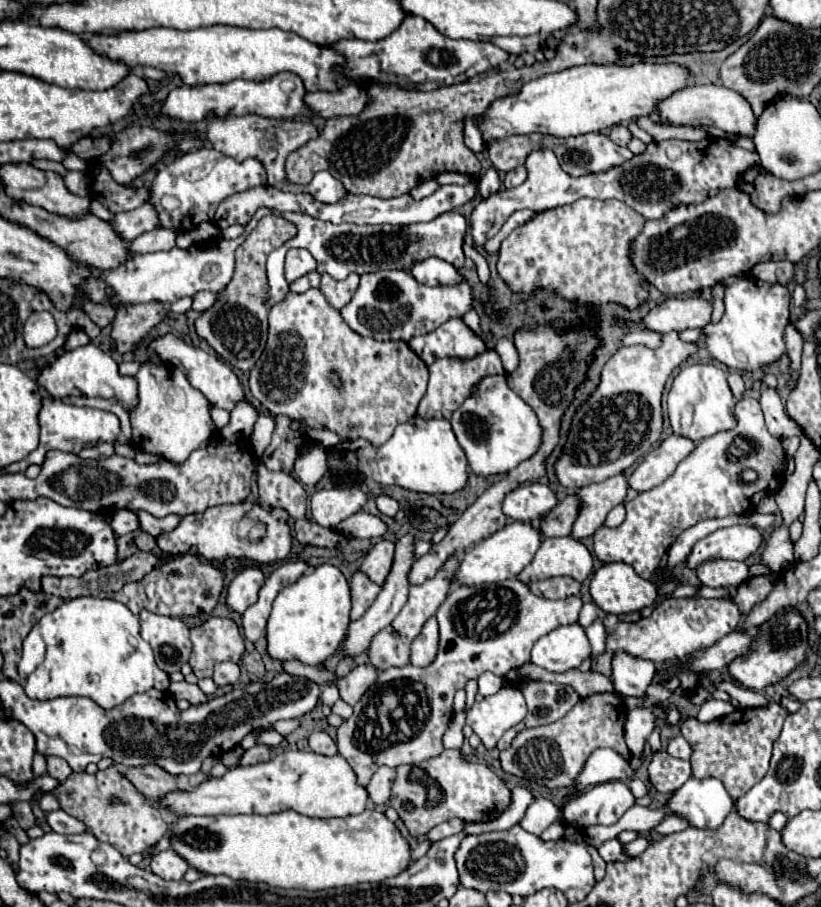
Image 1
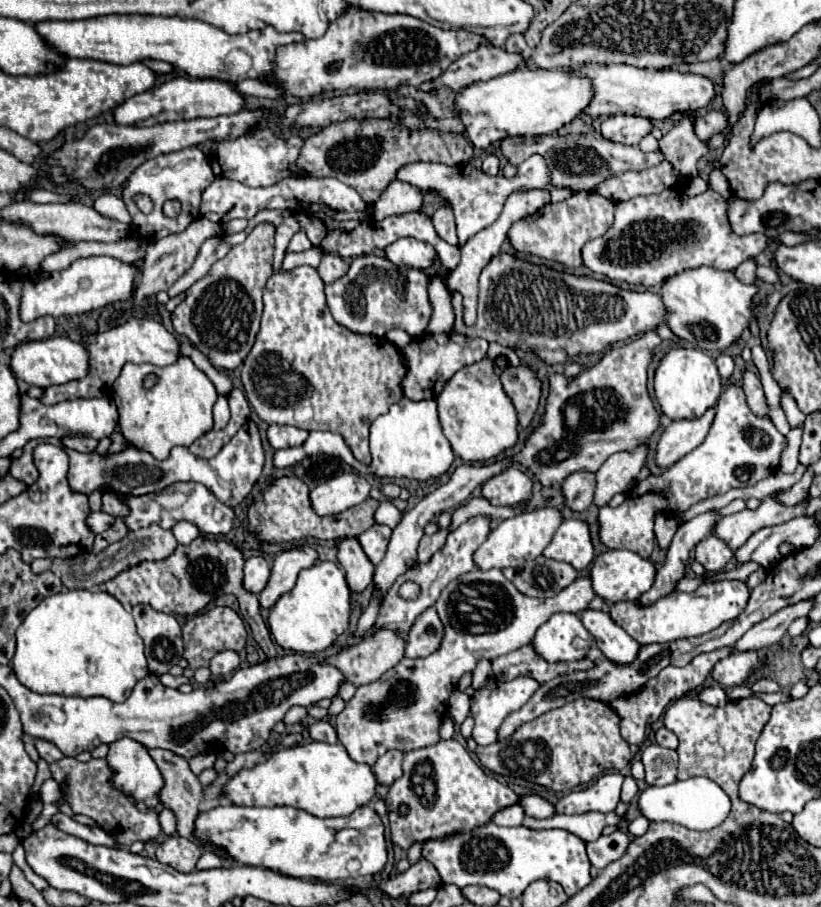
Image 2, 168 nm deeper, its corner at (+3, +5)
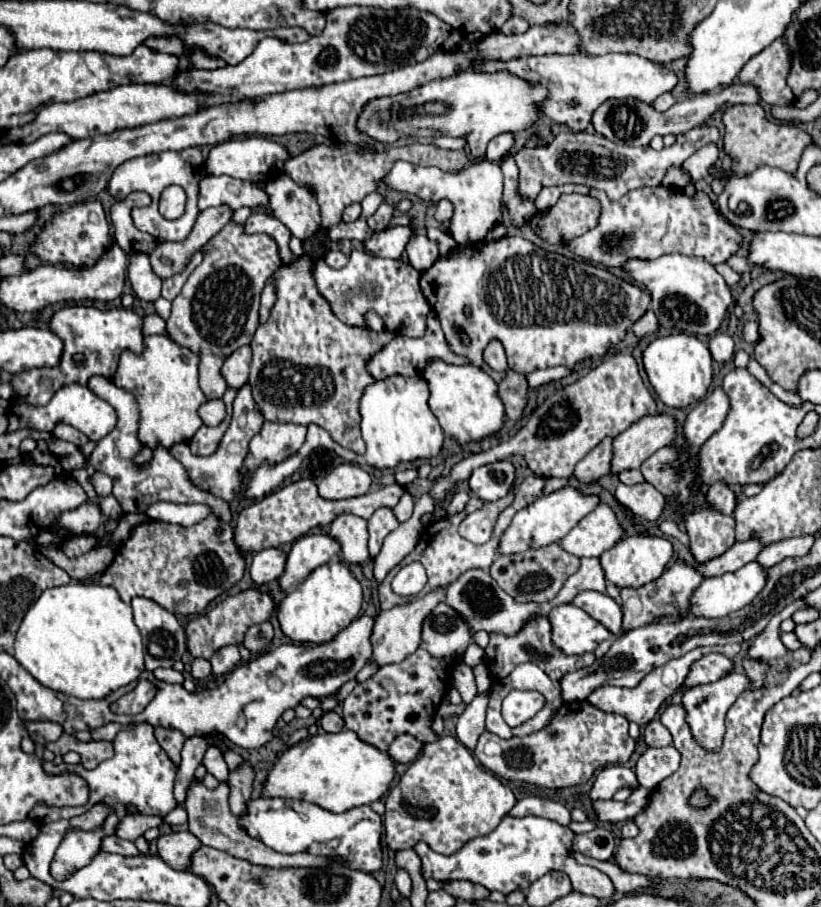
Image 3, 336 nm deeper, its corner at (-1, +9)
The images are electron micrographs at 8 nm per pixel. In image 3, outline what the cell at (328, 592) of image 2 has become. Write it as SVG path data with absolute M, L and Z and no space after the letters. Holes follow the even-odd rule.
M331 560L315 568L297 588L287 592L277 608L277 620L283 634L289 636L293 642L323 644L333 640L359 616L361 600L361 584L357 582L357 578L343 562Z

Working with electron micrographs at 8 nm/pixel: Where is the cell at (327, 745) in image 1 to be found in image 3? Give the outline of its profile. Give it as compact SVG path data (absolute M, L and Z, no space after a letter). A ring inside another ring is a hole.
M325 712L321 716L321 728L325 732L341 732L345 728L343 726L343 718L337 712Z

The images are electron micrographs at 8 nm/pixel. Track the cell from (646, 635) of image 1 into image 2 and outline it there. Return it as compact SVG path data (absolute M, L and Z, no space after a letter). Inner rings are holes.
M715 580L699 586L695 592L671 592L669 596L657 600L653 606L643 608L633 602L617 602L611 608L611 616L615 622L625 626L625 632L641 644L653 644L653 642L669 642L689 636L699 636L705 632L711 632L719 624L727 620L735 620L747 606L749 600L749 588L741 580Z

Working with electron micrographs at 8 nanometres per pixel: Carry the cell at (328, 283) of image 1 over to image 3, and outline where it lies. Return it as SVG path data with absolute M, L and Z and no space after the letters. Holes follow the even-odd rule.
M331 250L327 256L325 256L325 264L329 264L331 268L343 268L347 264L347 256L341 252L341 250Z

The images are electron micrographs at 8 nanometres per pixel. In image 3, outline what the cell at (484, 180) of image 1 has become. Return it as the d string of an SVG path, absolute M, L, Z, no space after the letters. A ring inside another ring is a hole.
M499 134L487 146L487 160L499 162L513 148L513 134Z

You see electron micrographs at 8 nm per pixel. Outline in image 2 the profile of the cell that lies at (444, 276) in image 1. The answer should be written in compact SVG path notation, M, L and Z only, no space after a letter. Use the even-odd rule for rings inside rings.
M399 238L397 242L389 244L385 250L385 258L399 268L419 268L425 270L433 264L437 254L433 252L431 244L413 240L413 238Z

